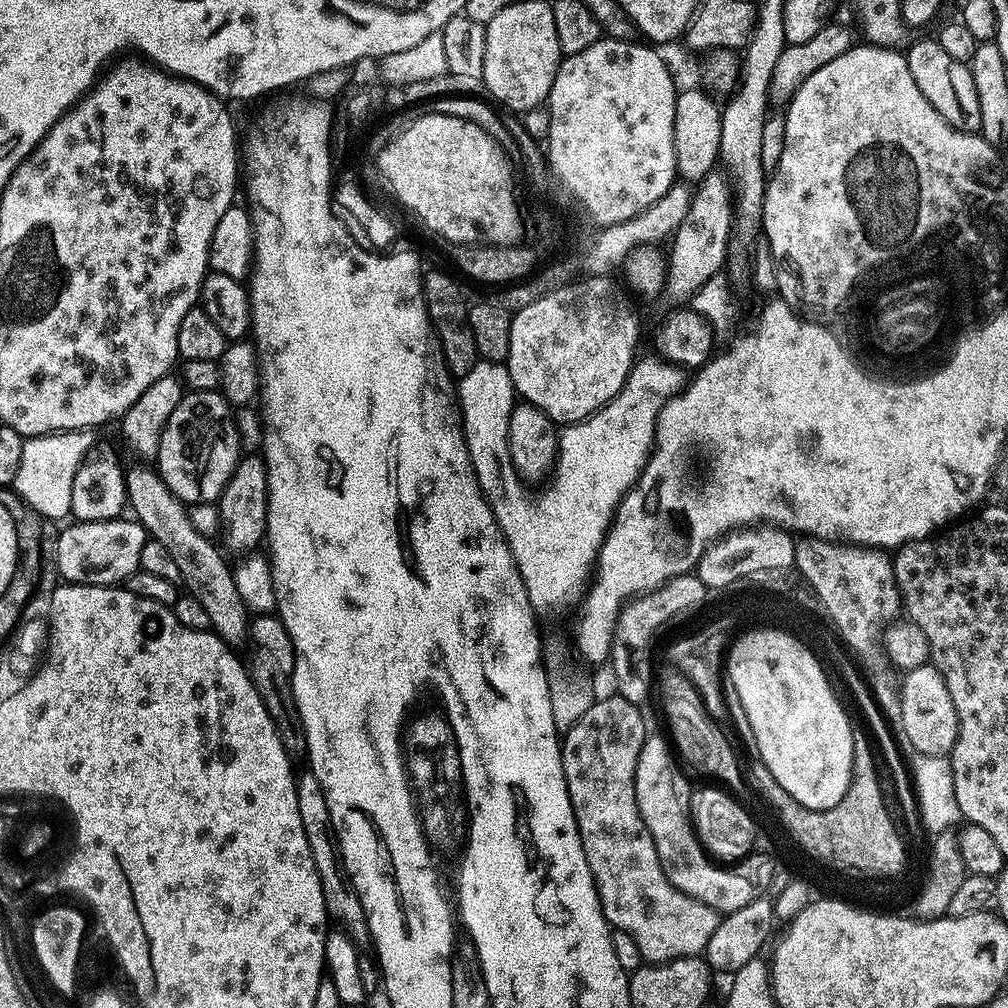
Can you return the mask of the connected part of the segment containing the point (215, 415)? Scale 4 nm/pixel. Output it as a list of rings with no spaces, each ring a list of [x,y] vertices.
[[[189,391],[170,414],[170,422],[166,422],[163,432],[160,434],[160,449],[156,451],[155,459],[160,460],[158,471],[160,477],[166,482],[166,486],[185,505],[216,504],[219,501],[224,488],[230,482],[236,470],[236,463],[240,461],[242,445],[240,434],[236,429],[234,408],[227,397],[219,391],[193,392]]]

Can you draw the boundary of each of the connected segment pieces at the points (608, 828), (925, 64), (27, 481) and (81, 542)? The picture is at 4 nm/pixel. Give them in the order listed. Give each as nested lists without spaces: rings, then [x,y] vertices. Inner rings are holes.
[[[611,694],[605,700],[593,699],[591,706],[567,729],[562,736],[564,777],[574,810],[576,825],[582,838],[582,850],[586,850],[586,862],[596,880],[596,892],[600,895],[600,908],[613,929],[630,934],[638,942],[641,957],[648,964],[667,964],[684,956],[699,957],[710,942],[710,934],[720,925],[721,913],[715,912],[693,896],[687,896],[668,881],[658,862],[658,850],[642,814],[636,797],[636,767],[638,754],[644,745],[646,729],[639,707],[619,694]]]
[[[939,39],[920,40],[912,49],[907,49],[908,69],[918,82],[918,90],[938,110],[938,114],[950,126],[954,126],[959,132],[980,132],[982,122],[982,110],[978,108],[978,90],[974,88],[972,69],[968,64],[958,62],[942,50]]]
[[[76,428],[73,432],[49,432],[46,436],[29,436],[25,439],[14,491],[43,519],[60,522],[64,515],[67,517],[71,513],[70,494],[74,491],[74,476],[78,474],[78,466],[84,455],[97,443],[98,436],[94,433],[92,428]]]
[[[132,518],[72,522],[69,528],[60,528],[58,570],[65,581],[73,584],[119,585],[139,569],[145,539],[143,526]]]

